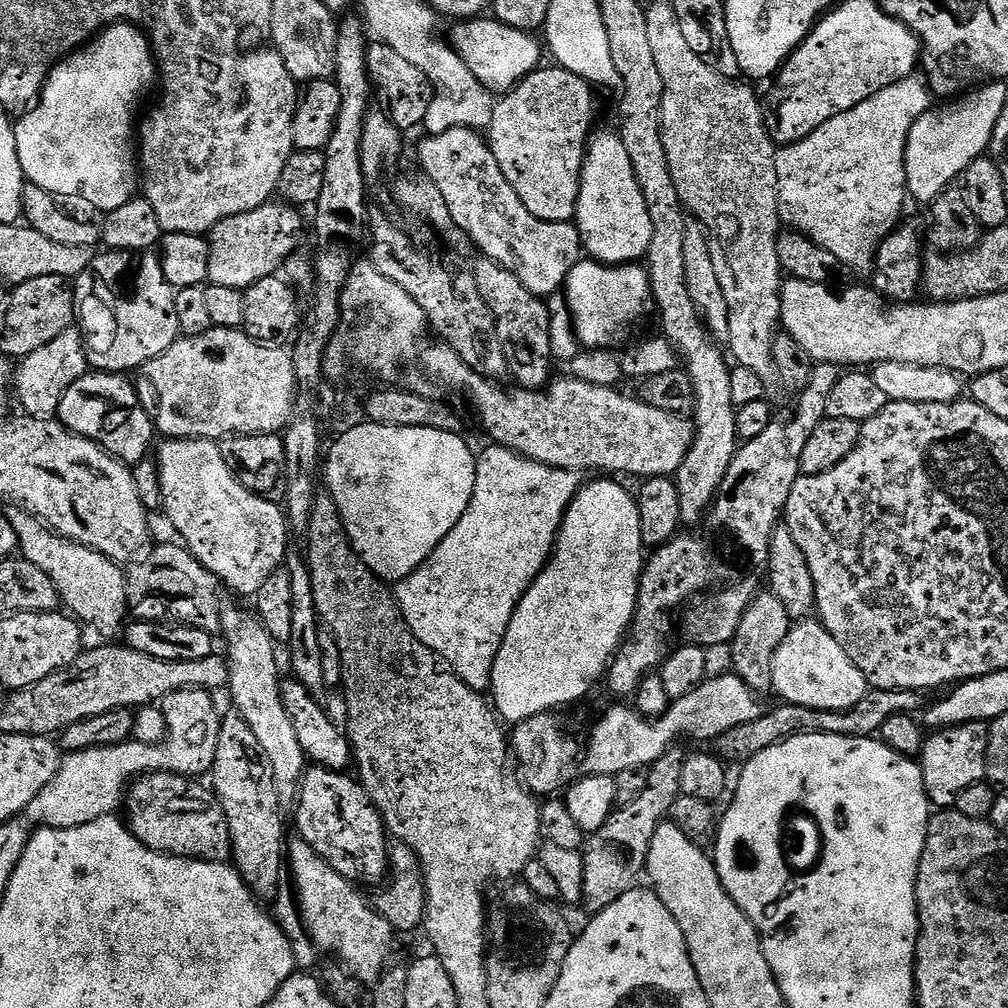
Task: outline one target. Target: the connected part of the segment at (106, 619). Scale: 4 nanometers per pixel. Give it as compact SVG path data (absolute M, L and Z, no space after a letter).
M9 511L7 518L12 523L12 529L16 531L19 555L34 566L38 566L38 570L42 570L52 579L54 586L60 591L63 607L77 621L97 628L102 635L112 636L116 631L117 635L126 624L124 612L126 616L128 581L125 569L117 561L106 558L93 548L87 548L56 535L30 512L12 511L16 512Z

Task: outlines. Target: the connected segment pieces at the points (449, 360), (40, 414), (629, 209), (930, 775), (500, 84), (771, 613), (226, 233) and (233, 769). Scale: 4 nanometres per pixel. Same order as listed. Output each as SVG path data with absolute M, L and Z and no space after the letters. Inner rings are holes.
M436 342L433 348L425 347L424 352L424 368L437 380L440 384L445 384L448 388L457 388L458 391L464 392L466 399L472 403L472 408L476 411L476 416L480 419L480 424L484 427L484 432L489 436L493 445L509 448L511 452L516 452L519 456L525 456L530 458L534 462L539 464L545 464L551 468L565 468L571 472L579 472L581 474L587 474L587 472L596 472L592 474L616 474L612 472L621 472L624 476L640 476L639 478L647 478L650 476L666 476L671 477L675 474L678 469L682 466L682 462L686 458L686 454L690 450L692 445L692 438L694 435L694 428L691 423L688 424L684 421L683 415L675 412L667 412L666 410L658 410L654 406L644 403L643 400L637 398L635 395L623 396L620 390L615 387L603 388L600 385L591 385L590 382L584 382L573 378L556 378L548 384L546 390L543 391L528 391L525 388L519 386L512 386L512 389L507 392L499 383L493 382L491 379L485 379L480 376L475 370L471 369L470 366L462 362L461 358L448 346L447 344Z
M72 326L58 334L46 346L25 356L19 361L18 371L14 376L15 391L16 388L20 391L20 404L28 411L25 413L33 420L53 419L60 411L60 403L66 390L70 390L70 386L74 386L74 382L78 382L78 378L82 378L89 368L88 355L84 352L84 338Z
M619 131L599 132L586 145L574 223L580 232L583 251L591 259L609 266L635 264L643 261L650 250L652 227L649 214L630 166L630 156L620 141Z
M973 722L942 728L931 735L929 740L927 737L923 741L918 763L924 771L924 789L928 791L929 801L937 809L948 810L955 805L958 794L962 794L966 786L974 786L985 779L988 730L983 723Z
M473 18L467 22L460 22L455 25L456 28L452 32L451 47L460 56L462 62L466 66L466 70L470 70L470 74L474 76L476 81L493 94L503 94L511 92L524 77L536 71L541 67L540 48L542 52L542 44L535 35L519 32L517 28L510 28L505 24L501 24L495 18Z
M771 590L761 591L752 601L734 634L730 651L732 651L731 671L757 694L771 693L772 663L778 646L786 638L786 634L794 627L794 621L786 614L786 608Z
M269 202L246 214L234 214L207 233L210 266L208 284L245 289L267 276L277 275L284 261L293 255L300 236L300 216L295 207L283 202Z
M238 714L231 715L225 715L220 722L220 737L218 738L218 750L214 754L212 763L210 787L216 794L216 801L222 806L224 821L230 832L231 863L249 888L253 890L271 888L272 890L281 881L279 880L280 868L282 872L282 857L286 852L284 822L280 818L280 796L276 793L279 792L278 785L273 782L268 765L261 759L258 738L254 738L250 726L246 726L246 722Z

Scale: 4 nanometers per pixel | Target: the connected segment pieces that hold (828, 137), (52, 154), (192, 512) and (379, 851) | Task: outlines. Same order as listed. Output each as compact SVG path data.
M910 75L904 80L878 90L866 102L846 110L830 122L818 126L814 134L797 144L783 145L775 153L776 199L780 201L782 216L802 236L808 236L820 248L830 250L841 265L856 272L871 273L880 241L897 227L900 211L906 201L907 182L904 170L907 136L911 127L933 107L934 97L923 79Z
M113 24L112 27L104 29L99 36L89 40L87 44L73 52L72 55L65 56L63 60L59 61L49 74L48 80L44 83L44 87L41 88L34 107L31 110L25 111L14 124L16 129L18 162L22 166L27 183L36 184L42 190L53 192L61 198L79 198L90 202L104 214L118 210L118 206L122 206L126 201L133 199L135 192L132 191L134 191L135 188L137 191L138 188L138 152L134 147L134 121L137 119L136 103L139 102L140 95L142 95L151 84L153 87L157 74L158 70L154 65L154 57L147 42L147 37L144 36L139 29L132 27L131 24Z
M168 438L163 443L160 449L155 449L156 456L154 452L154 463L160 477L160 503L173 530L181 536L179 539L183 547L191 552L202 567L214 573L225 589L233 588L244 596L262 593L262 582L273 577L272 571L279 564L281 567L285 563L289 551L290 525L281 505L246 490L242 482L234 478L230 466L226 466L226 458L222 458L222 450L217 441Z
M319 766L309 767L298 785L300 801L296 804L296 828L300 832L297 833L299 839L306 841L317 856L321 856L340 876L360 886L376 883L379 885L390 871L388 863L390 836L384 827L384 819L373 806L372 799L368 797L363 784L353 777L352 780L344 772L332 772Z

